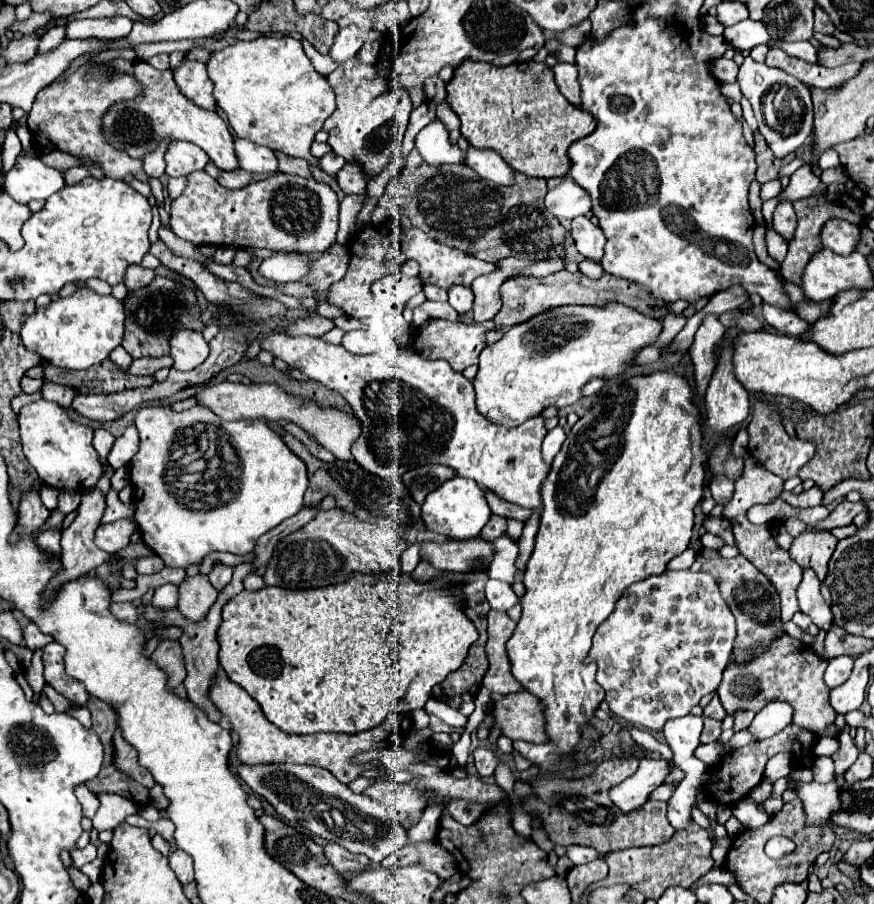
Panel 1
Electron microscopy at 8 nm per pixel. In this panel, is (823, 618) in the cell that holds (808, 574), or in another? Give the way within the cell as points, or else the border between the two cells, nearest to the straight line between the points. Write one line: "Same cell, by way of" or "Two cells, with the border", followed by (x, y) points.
Same cell, by way of (814, 596)

